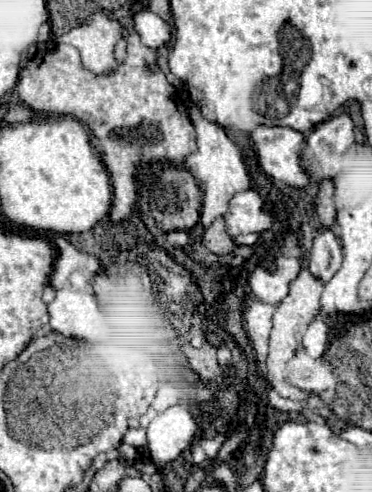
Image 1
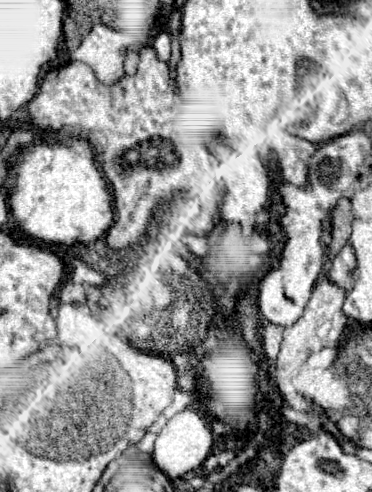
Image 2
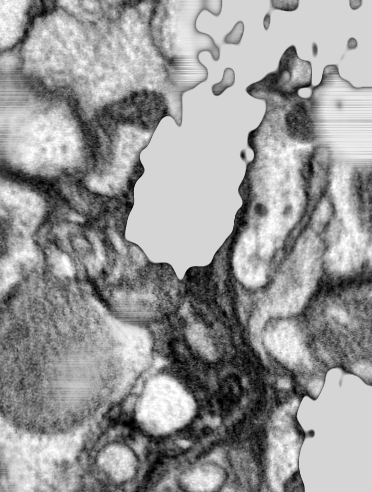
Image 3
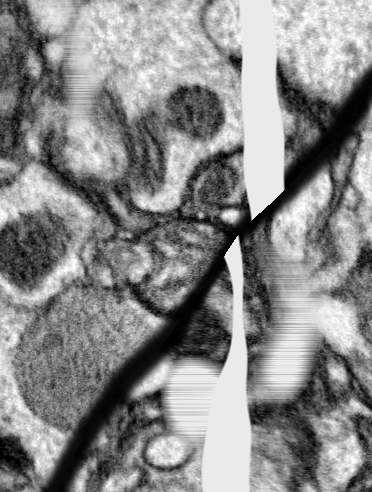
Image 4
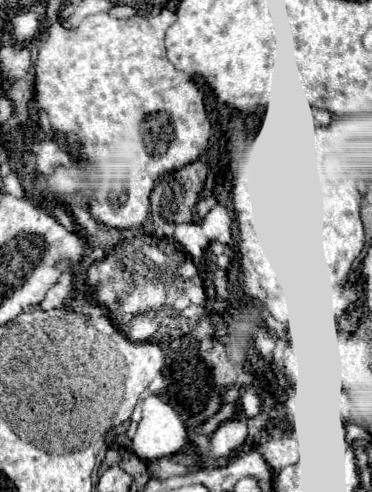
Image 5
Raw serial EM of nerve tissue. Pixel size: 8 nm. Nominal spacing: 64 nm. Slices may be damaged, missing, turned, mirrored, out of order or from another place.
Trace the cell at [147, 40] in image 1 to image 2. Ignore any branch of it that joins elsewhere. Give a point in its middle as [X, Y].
[162, 44]

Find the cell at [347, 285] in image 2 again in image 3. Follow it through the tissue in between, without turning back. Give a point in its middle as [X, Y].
[322, 213]

